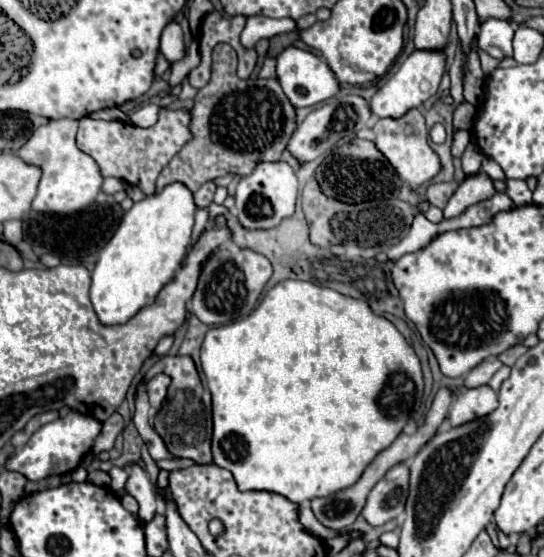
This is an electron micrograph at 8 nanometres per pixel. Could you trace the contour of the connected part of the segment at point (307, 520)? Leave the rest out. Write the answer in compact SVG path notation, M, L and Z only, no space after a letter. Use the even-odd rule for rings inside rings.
M310 502L300 504L300 524L302 524L312 536L316 536L316 538L332 538L332 536L338 534L336 530L324 528L324 526L314 518L314 514L312 514L312 510L310 510Z

